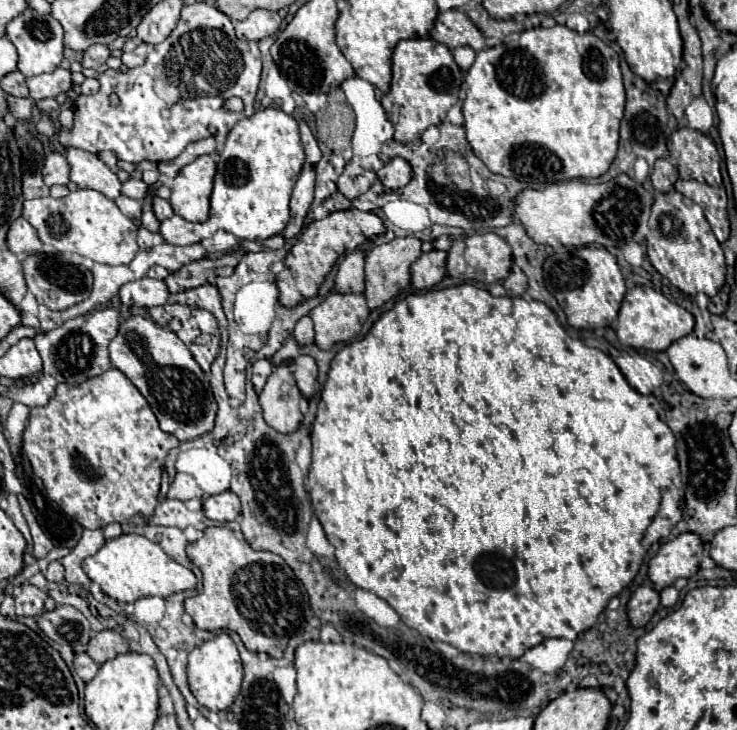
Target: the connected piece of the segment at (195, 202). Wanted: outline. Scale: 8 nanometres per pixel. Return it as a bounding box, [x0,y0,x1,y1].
[170,155,216,223]

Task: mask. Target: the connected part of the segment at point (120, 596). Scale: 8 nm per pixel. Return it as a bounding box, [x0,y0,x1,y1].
[82,533,196,603]

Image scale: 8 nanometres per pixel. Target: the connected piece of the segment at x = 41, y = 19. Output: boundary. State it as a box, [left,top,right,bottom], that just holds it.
[6,9,64,77]

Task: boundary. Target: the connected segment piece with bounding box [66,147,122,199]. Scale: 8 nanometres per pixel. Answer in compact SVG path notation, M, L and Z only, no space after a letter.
M68 147L66 149L66 159L72 167L70 179L78 187L100 191L108 199L116 199L120 195L122 183L118 181L116 173L110 171L110 167L106 163L102 163L94 153Z

